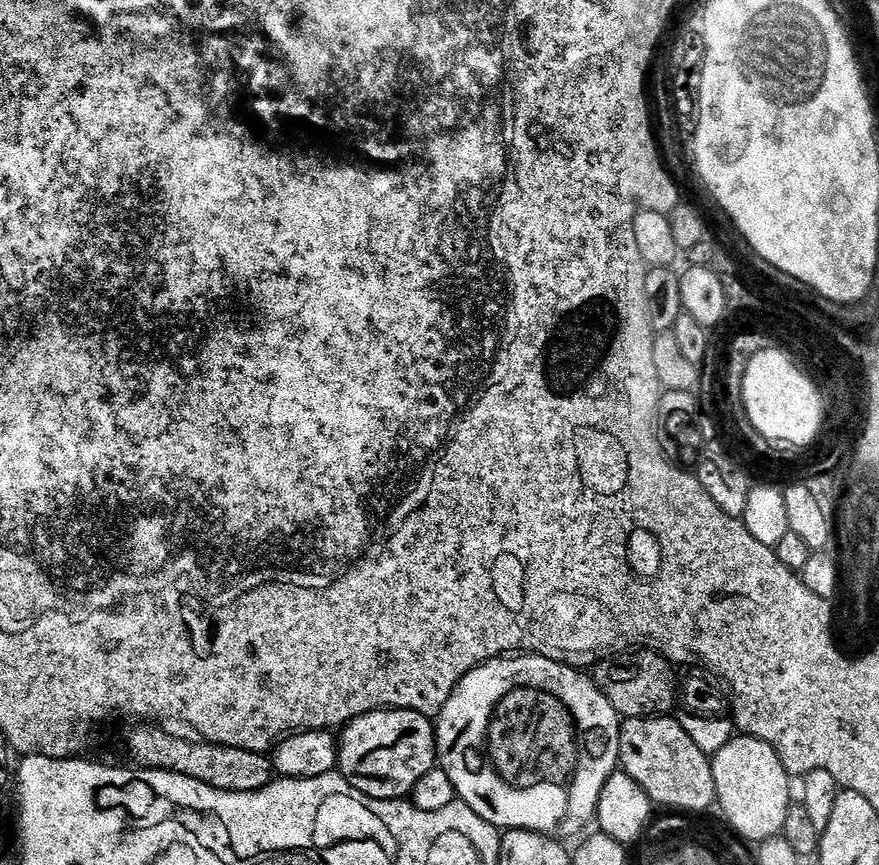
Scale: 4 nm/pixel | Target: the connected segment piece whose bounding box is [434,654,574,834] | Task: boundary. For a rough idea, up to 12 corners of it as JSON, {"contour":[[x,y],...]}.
{"contour":[[518,654],[463,677],[435,721],[455,795],[498,830],[555,833],[573,769],[506,776],[496,700],[528,682]]}

